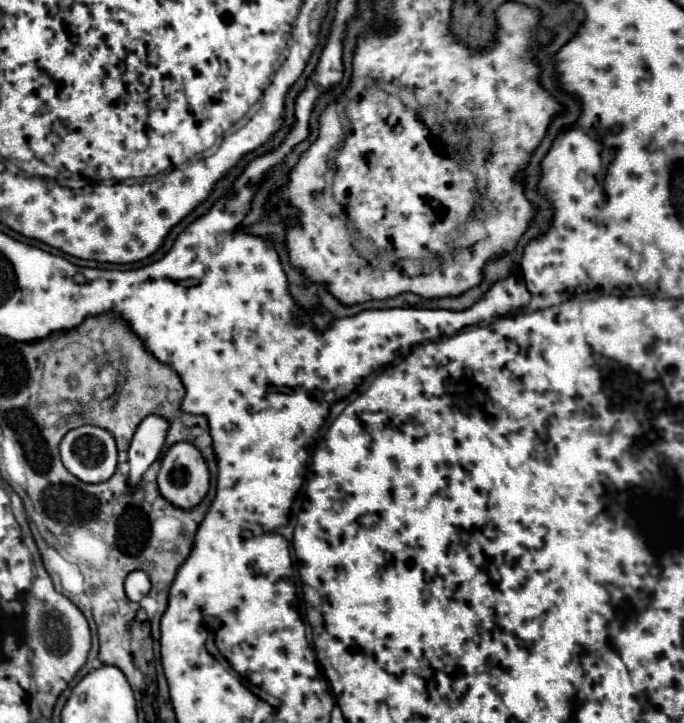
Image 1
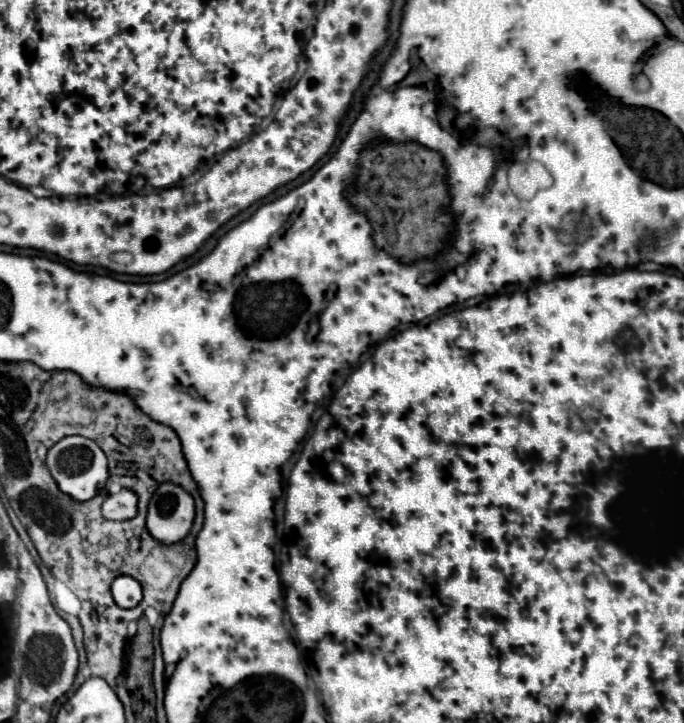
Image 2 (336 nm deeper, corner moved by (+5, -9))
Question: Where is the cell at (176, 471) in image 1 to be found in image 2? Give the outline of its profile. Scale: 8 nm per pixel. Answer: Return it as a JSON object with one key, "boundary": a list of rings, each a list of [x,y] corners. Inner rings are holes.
{"boundary":[[[160,484],[148,504],[146,526],[150,534],[164,544],[172,544],[190,532],[192,522],[194,498],[180,484]]]}

